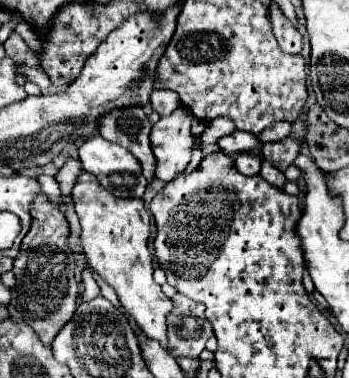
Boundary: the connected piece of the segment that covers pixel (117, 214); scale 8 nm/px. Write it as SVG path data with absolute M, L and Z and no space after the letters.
M83 171L73 187L73 203L83 229L81 245L87 263L115 289L119 303L135 319L141 331L167 349L167 315L173 309L173 301L161 291L161 285L153 281L153 255L149 249L151 215L143 201L113 197L91 173Z

